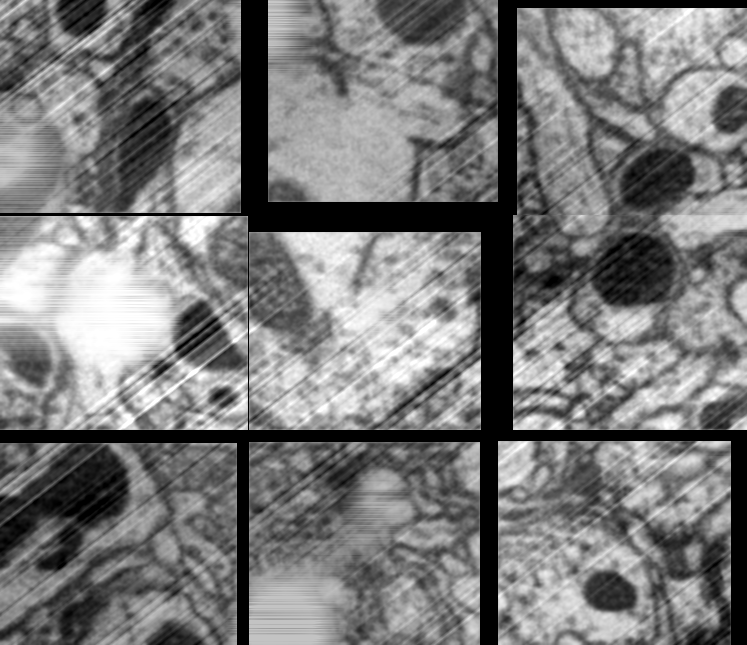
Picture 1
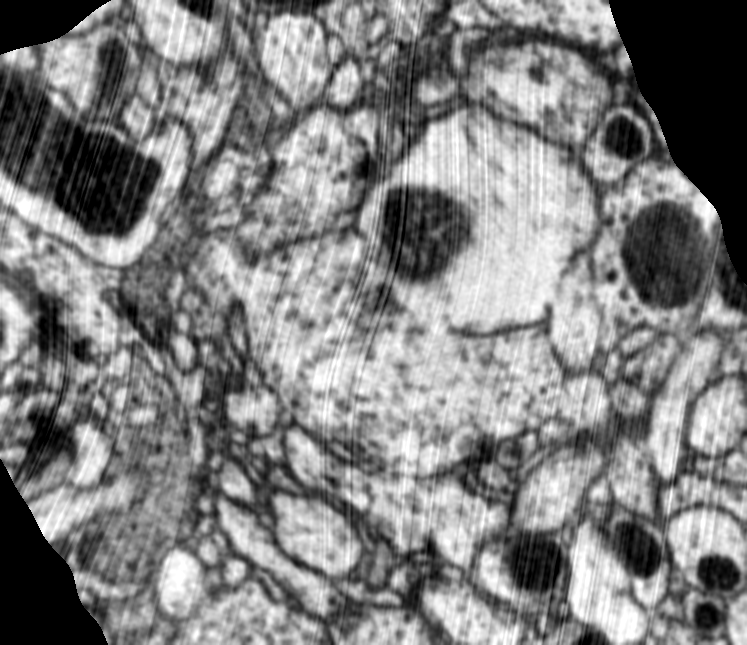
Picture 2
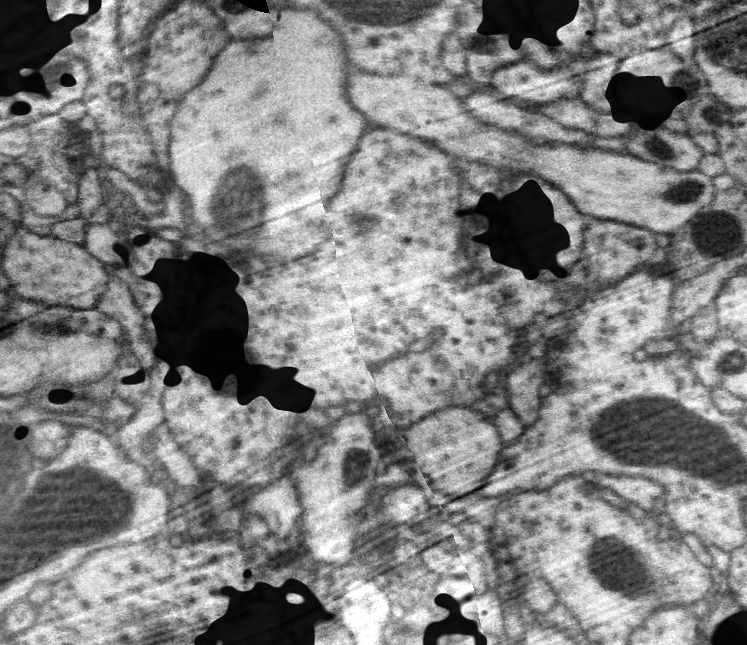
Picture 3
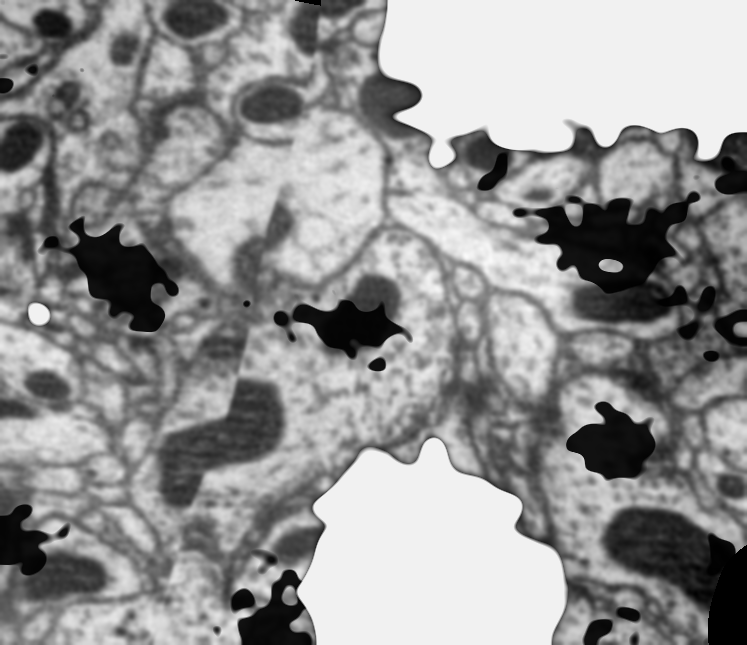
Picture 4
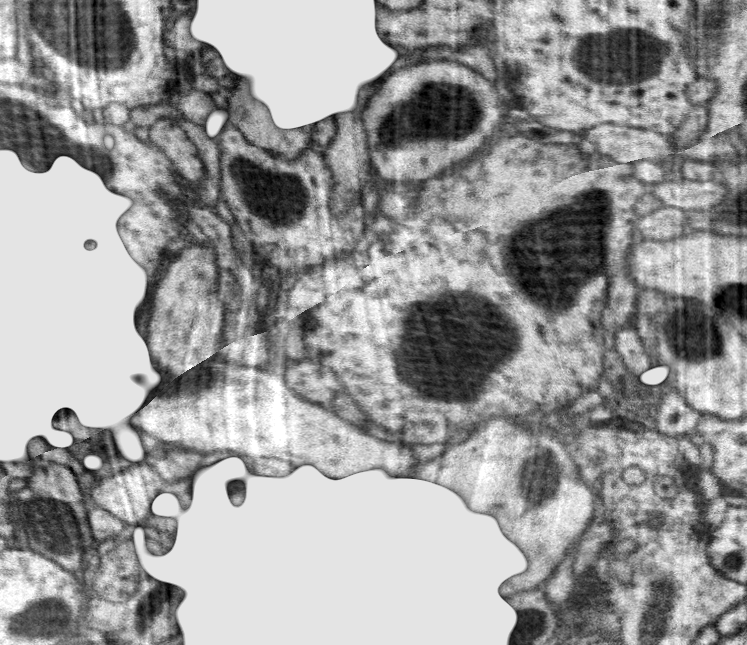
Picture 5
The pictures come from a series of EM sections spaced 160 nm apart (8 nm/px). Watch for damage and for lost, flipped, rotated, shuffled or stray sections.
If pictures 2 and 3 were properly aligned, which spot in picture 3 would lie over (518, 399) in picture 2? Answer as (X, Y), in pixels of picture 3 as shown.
(435, 183)

